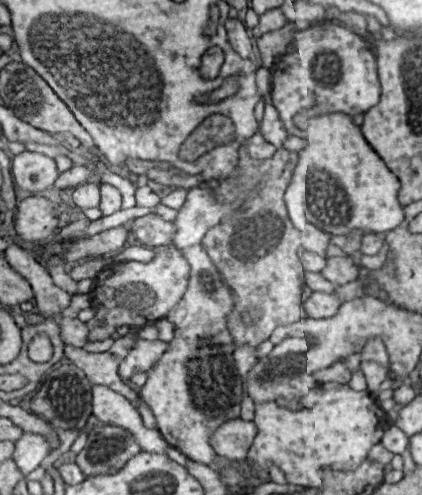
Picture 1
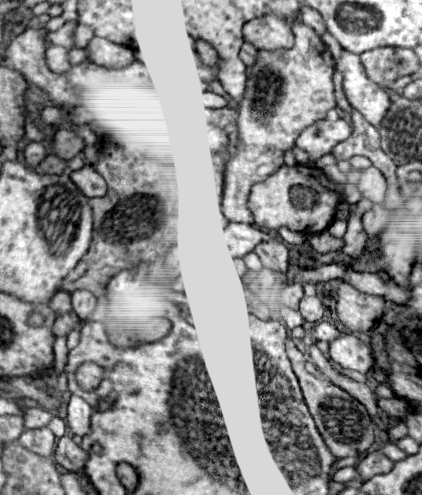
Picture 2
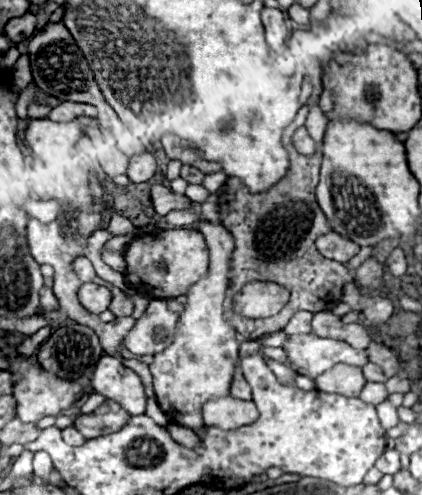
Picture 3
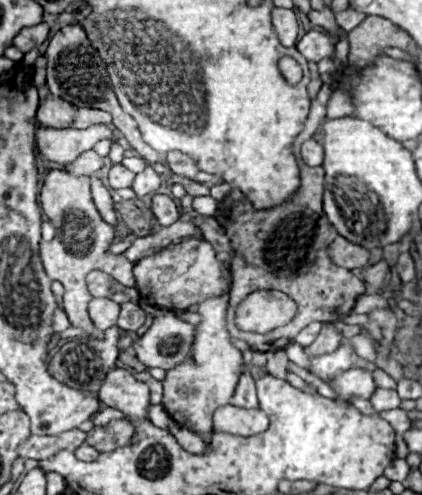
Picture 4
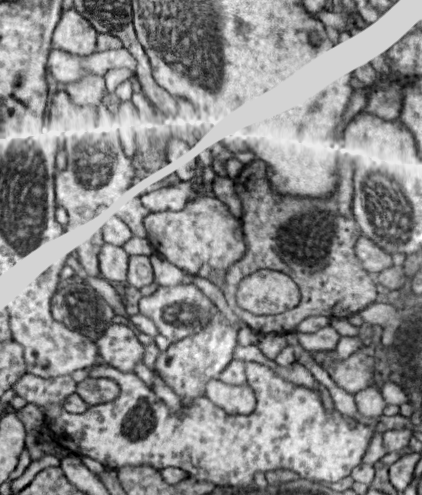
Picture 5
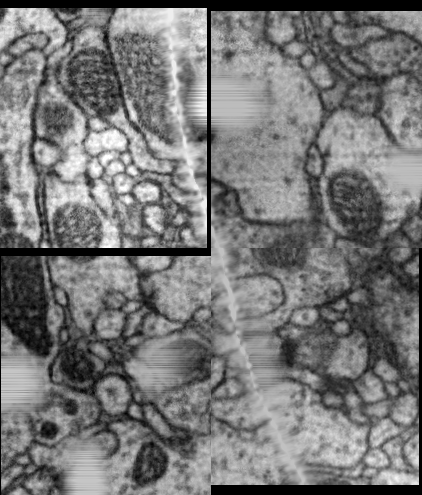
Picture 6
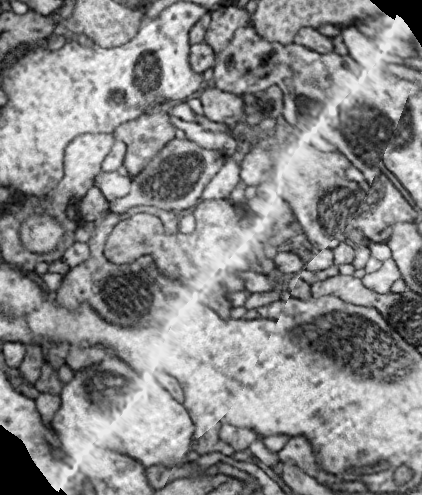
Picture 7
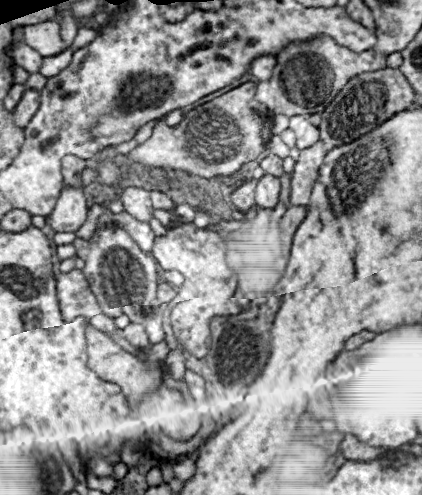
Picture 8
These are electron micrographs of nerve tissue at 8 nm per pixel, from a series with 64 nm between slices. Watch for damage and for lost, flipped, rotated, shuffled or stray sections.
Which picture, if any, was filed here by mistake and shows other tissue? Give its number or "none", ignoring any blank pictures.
none

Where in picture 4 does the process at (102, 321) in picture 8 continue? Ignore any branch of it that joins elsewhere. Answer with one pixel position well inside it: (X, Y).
(245, 396)

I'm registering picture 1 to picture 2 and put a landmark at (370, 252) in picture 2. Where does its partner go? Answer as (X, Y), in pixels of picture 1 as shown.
(46, 275)

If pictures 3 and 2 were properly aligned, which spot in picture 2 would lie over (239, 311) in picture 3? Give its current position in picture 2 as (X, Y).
(233, 135)

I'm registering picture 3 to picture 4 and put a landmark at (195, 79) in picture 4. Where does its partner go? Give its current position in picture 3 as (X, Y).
(179, 75)

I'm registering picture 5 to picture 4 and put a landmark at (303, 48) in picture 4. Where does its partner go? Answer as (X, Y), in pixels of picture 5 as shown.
(331, 22)

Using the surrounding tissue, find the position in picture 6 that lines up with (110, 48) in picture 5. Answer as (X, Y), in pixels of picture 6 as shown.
(100, 130)

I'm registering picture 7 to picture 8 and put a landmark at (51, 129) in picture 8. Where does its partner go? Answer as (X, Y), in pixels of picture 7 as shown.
(301, 70)

